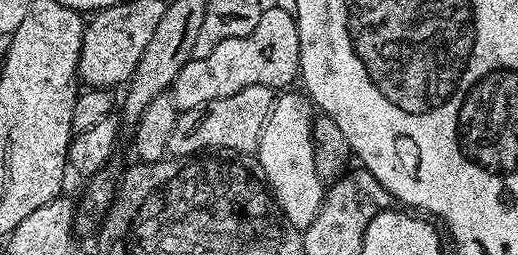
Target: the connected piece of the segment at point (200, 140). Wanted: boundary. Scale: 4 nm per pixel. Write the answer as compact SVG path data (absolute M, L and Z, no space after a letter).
M258 85L245 87L245 91L237 91L237 95L229 95L225 99L213 99L201 107L182 110L173 123L173 135L169 135L167 153L172 157L190 157L193 153L204 151L254 154L276 96L276 90Z

